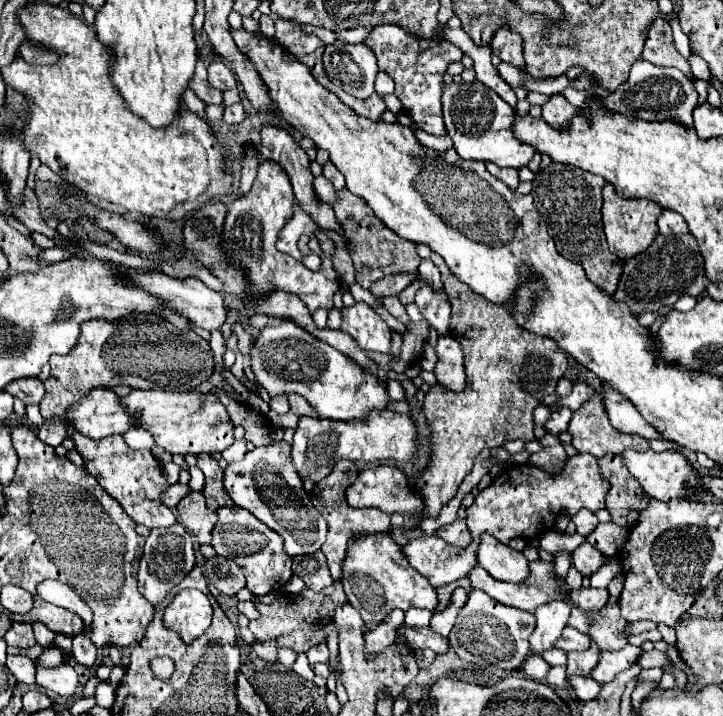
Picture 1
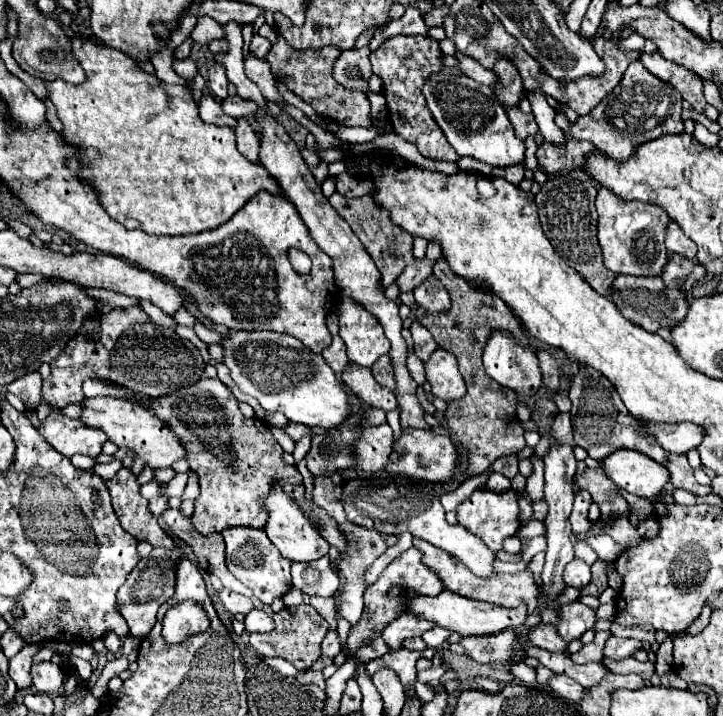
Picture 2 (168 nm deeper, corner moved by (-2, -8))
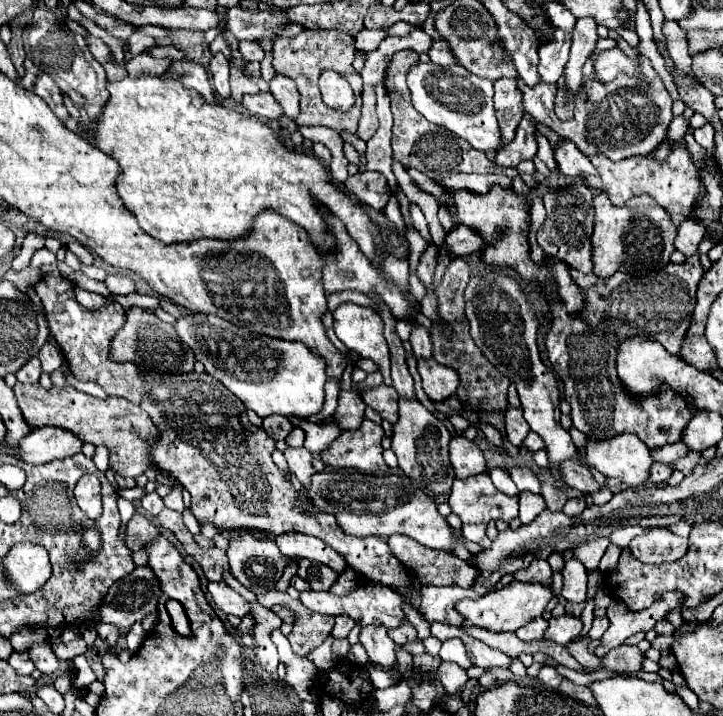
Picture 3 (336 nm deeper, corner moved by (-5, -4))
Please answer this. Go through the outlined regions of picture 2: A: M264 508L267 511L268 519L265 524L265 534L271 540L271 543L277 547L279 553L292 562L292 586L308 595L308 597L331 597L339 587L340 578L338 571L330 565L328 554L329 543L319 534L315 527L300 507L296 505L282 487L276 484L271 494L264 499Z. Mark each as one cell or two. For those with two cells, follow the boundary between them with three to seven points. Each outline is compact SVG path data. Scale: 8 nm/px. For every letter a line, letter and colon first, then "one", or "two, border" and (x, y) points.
A: two, border (327, 556), (320, 556), (313, 560), (292, 562)

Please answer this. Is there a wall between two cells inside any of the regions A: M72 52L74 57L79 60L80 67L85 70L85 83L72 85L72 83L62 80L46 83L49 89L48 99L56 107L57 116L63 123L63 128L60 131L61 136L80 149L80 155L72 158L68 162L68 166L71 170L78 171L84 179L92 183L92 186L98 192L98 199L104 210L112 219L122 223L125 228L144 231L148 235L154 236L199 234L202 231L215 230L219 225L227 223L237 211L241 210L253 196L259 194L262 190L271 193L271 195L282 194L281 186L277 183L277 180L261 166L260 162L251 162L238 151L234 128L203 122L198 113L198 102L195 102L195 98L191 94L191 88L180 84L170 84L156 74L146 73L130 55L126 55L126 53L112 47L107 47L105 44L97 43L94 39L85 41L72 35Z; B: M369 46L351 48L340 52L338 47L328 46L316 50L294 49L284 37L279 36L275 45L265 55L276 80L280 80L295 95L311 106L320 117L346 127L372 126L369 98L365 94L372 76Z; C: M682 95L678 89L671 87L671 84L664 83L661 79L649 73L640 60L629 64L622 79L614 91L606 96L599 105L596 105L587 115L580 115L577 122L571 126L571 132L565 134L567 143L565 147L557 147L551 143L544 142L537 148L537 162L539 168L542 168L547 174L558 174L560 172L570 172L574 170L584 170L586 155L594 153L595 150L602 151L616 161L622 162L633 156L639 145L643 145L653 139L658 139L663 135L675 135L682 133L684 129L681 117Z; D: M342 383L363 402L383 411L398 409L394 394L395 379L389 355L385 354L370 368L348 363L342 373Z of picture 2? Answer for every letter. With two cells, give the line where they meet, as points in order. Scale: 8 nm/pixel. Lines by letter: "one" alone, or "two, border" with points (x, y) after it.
A: one
B: two, border (340, 52), (334, 60), (332, 76), (348, 89), (360, 90), (364, 93)
C: two, border (569, 134), (579, 140), (588, 140), (596, 149)
D: two, border (370, 368), (372, 376), (380, 384), (387, 386), (393, 392)

